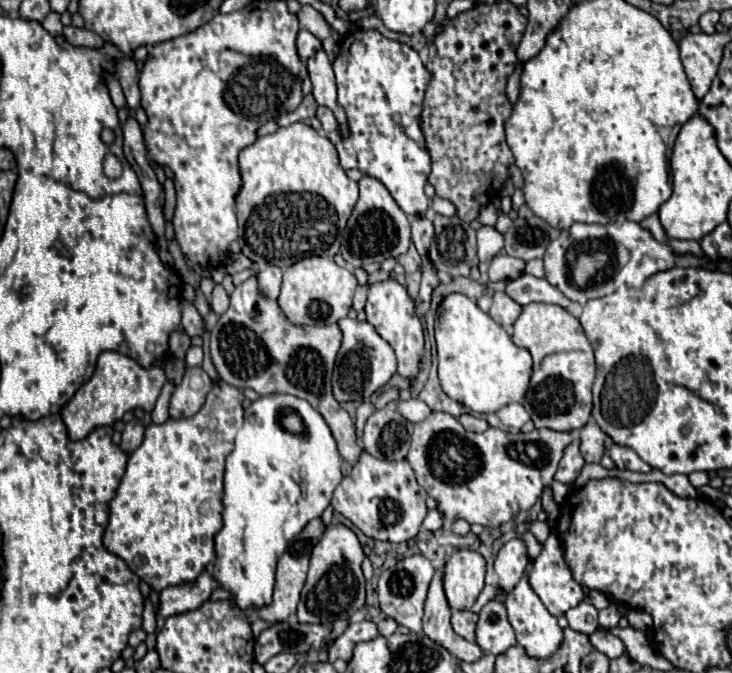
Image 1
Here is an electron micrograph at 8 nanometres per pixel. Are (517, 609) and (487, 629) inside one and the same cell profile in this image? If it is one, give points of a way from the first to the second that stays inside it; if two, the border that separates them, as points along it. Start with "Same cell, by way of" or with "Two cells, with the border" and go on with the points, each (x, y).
Two cells, with the border (505, 603), (505, 609), (507, 610), (507, 619), (508, 622), (510, 622), (510, 624), (512, 625), (512, 628), (514, 629), (517, 645)

